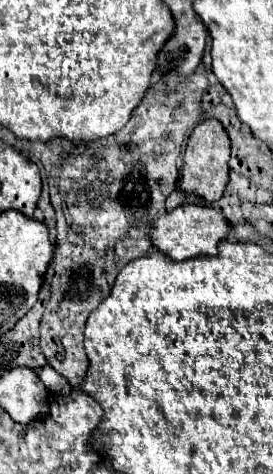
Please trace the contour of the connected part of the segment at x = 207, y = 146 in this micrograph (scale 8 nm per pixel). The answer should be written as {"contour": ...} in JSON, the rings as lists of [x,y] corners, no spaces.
{"contour":[[[218,120],[200,122],[188,138],[184,166],[180,170],[180,190],[186,194],[198,194],[208,202],[216,202],[228,184],[228,160],[230,160],[230,138]]]}

